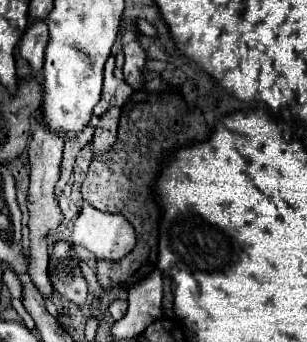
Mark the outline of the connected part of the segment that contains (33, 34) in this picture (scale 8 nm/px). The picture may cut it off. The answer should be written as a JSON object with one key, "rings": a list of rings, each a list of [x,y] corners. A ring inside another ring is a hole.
{"rings":[[[43,21],[43,23],[31,23],[29,29],[25,31],[21,43],[19,43],[21,57],[31,63],[31,67],[33,67],[35,73],[39,73],[43,69],[43,57],[45,57],[47,43],[49,43],[47,21]]]}

